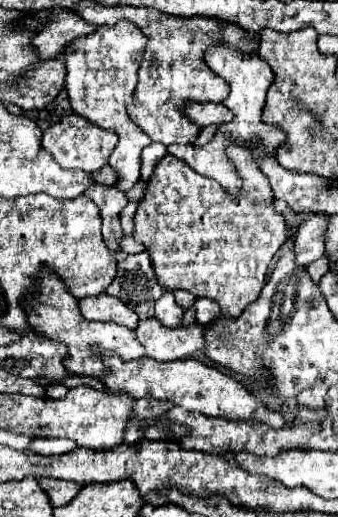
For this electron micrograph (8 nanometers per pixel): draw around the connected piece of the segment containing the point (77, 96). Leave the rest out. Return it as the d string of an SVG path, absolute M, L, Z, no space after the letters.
M117 22L115 28L101 26L93 34L83 36L73 44L75 52L65 54L65 88L71 108L75 114L87 118L91 124L117 134L119 142L109 156L109 166L119 172L119 182L115 182L115 188L127 192L139 182L141 152L145 146L151 144L151 138L147 138L147 134L143 134L143 130L139 130L139 126L135 126L127 114L127 104L131 102L137 84L139 52L145 48L147 38L131 22Z

